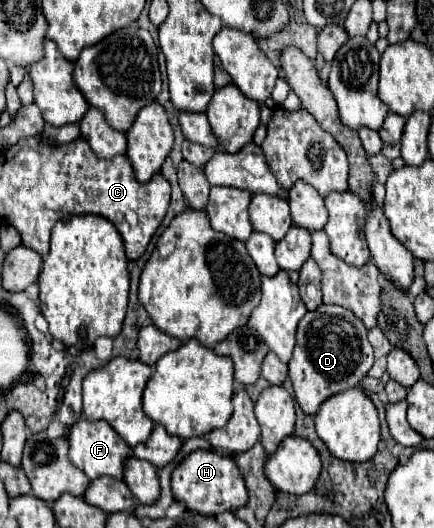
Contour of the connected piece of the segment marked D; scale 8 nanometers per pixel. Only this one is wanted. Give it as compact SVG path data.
M322 304L314 312L306 312L298 324L294 354L288 362L296 400L306 414L314 416L324 400L358 386L368 374L374 364L374 352L366 334L364 324L346 308Z

